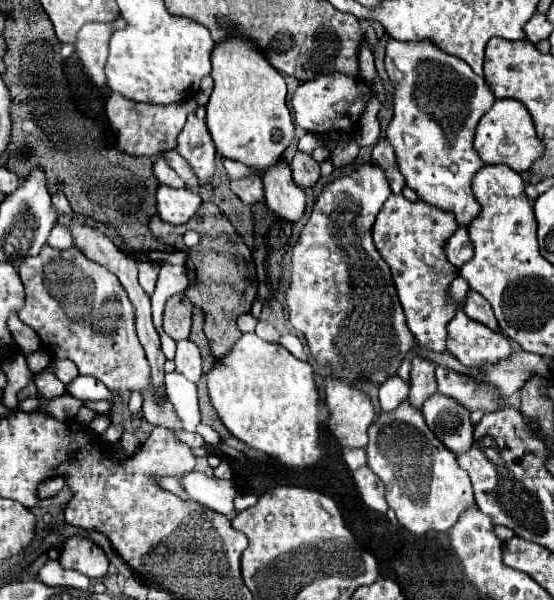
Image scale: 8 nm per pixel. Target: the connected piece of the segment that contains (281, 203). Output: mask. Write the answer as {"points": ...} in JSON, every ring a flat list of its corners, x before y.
{"points":[[281,160,265,170,265,202,281,218,297,222,305,212,305,192,293,182,291,168]]}

